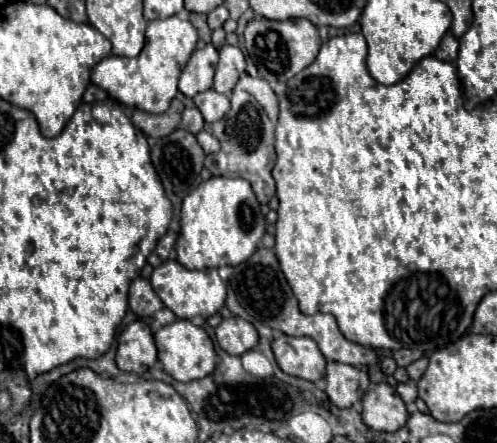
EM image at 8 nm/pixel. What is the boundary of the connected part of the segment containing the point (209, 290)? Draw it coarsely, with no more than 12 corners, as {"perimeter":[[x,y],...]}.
{"perimeter":[[168,260],[150,282],[178,318],[210,318],[224,306],[216,268]]}

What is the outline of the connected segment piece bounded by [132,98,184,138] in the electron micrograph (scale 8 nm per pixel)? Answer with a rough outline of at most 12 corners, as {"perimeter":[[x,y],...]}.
{"perimeter":[[174,98],[164,114],[134,110],[132,122],[146,136],[178,128],[184,104]]}

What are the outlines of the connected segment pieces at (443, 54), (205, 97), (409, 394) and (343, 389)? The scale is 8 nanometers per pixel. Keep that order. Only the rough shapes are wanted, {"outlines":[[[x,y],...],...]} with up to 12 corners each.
{"outlines":[[[448,32],[434,56],[444,62],[458,58],[458,40]],[[214,88],[192,100],[206,122],[216,122],[230,110],[230,98]],[[416,382],[396,386],[402,400],[414,402],[418,398]],[[328,362],[326,394],[338,408],[358,404],[368,372]]]}

